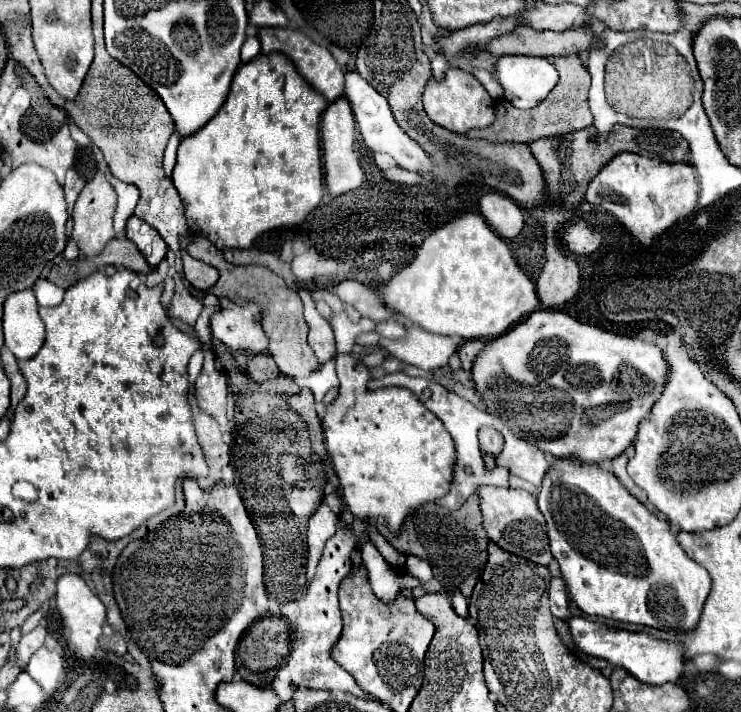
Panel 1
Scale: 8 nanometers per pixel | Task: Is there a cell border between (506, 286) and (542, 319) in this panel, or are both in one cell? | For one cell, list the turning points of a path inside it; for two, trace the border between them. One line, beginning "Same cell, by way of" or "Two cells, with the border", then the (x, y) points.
Two cells, with the border (502, 336), (504, 332), (511, 330), (516, 324), (519, 324), (524, 318), (527, 318), (534, 312), (534, 310), (541, 307)

